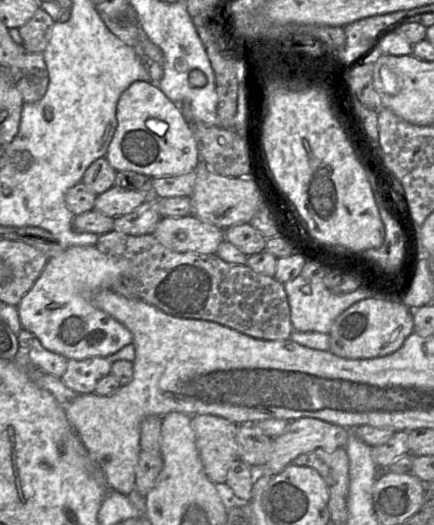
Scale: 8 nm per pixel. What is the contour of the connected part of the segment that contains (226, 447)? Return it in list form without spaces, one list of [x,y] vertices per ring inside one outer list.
[[[210,414],[192,415],[191,425],[206,475],[215,484],[225,483],[231,464],[238,459],[238,425]]]

